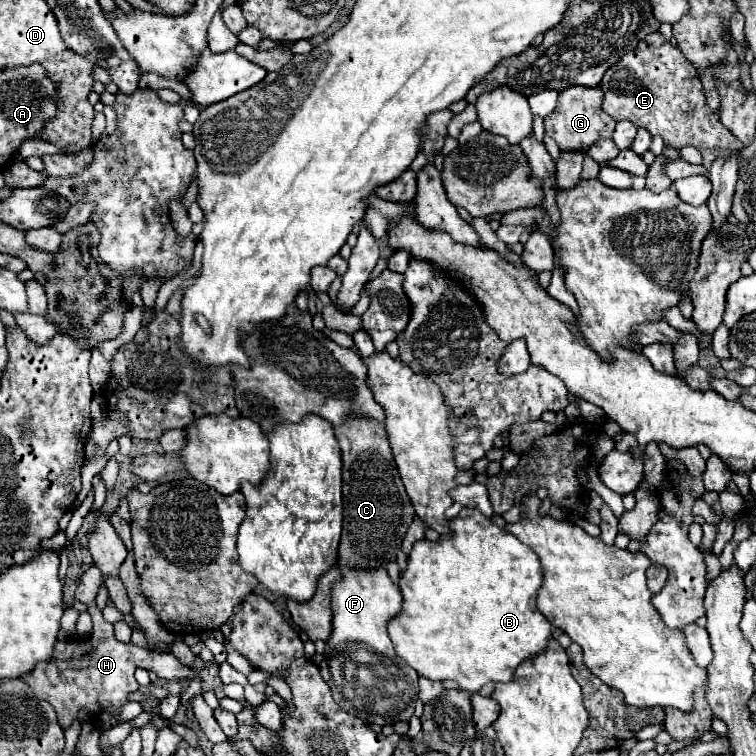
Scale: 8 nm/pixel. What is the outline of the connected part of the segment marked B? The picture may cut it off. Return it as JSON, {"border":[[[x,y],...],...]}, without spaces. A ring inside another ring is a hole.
{"border":[[[464,507],[456,519],[448,521],[450,533],[438,541],[420,539],[414,543],[408,565],[400,573],[402,609],[392,617],[388,635],[402,657],[418,675],[432,681],[456,681],[464,691],[478,693],[486,683],[510,681],[516,667],[548,645],[554,627],[536,609],[536,593],[542,583],[540,559],[514,535],[496,527],[478,509]]]}

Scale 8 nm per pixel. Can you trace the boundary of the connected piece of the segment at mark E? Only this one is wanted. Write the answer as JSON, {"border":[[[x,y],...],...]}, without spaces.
{"border":[[[658,31],[644,37],[634,51],[626,53],[614,67],[610,67],[600,87],[604,89],[602,107],[610,117],[616,121],[628,119],[636,127],[660,135],[664,143],[674,149],[692,145],[696,149],[724,149],[736,153],[744,147],[720,123],[718,113],[706,105],[702,83],[692,63]]]}

